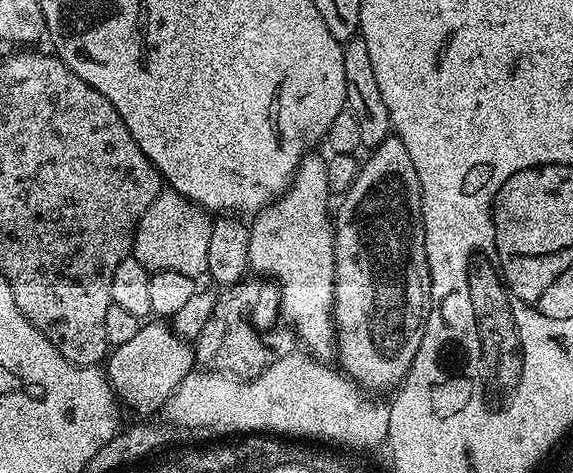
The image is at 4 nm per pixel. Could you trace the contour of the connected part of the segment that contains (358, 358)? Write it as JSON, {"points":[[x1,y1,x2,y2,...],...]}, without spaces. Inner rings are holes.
{"points":[[388,136,383,143,370,151,367,163,363,162,361,169,355,178,355,182,342,195,343,203,339,206,339,215,333,218,333,229,335,231,335,308,333,317,335,319,335,349,337,351,337,362,342,373,350,378,356,386,364,391,371,388,383,388,390,391,398,387,411,371,413,356,417,356,417,348,421,348,421,336,425,332,427,313,431,311,431,273,429,272,429,260,425,256,425,236,423,235,423,209,419,199,419,177,417,168,413,168,413,160,409,160,409,152,405,144,394,136]]}

